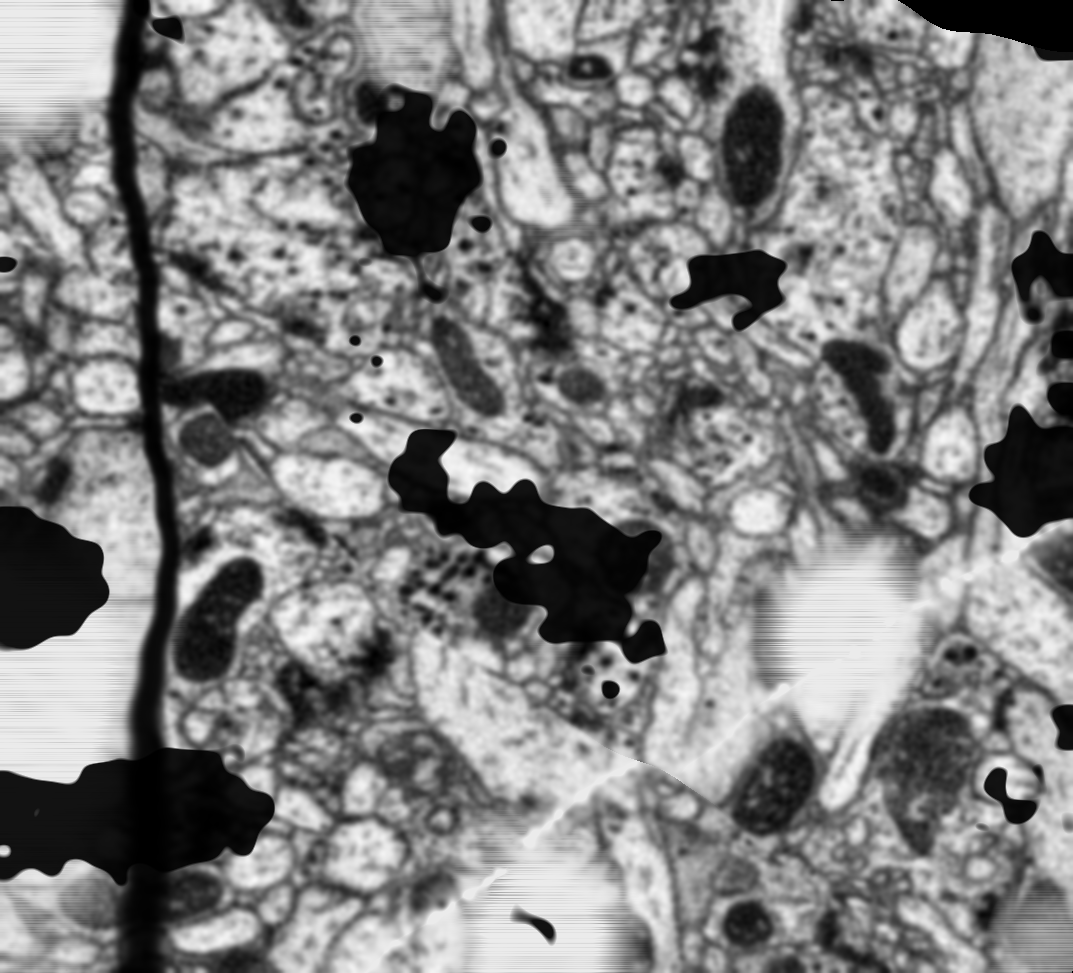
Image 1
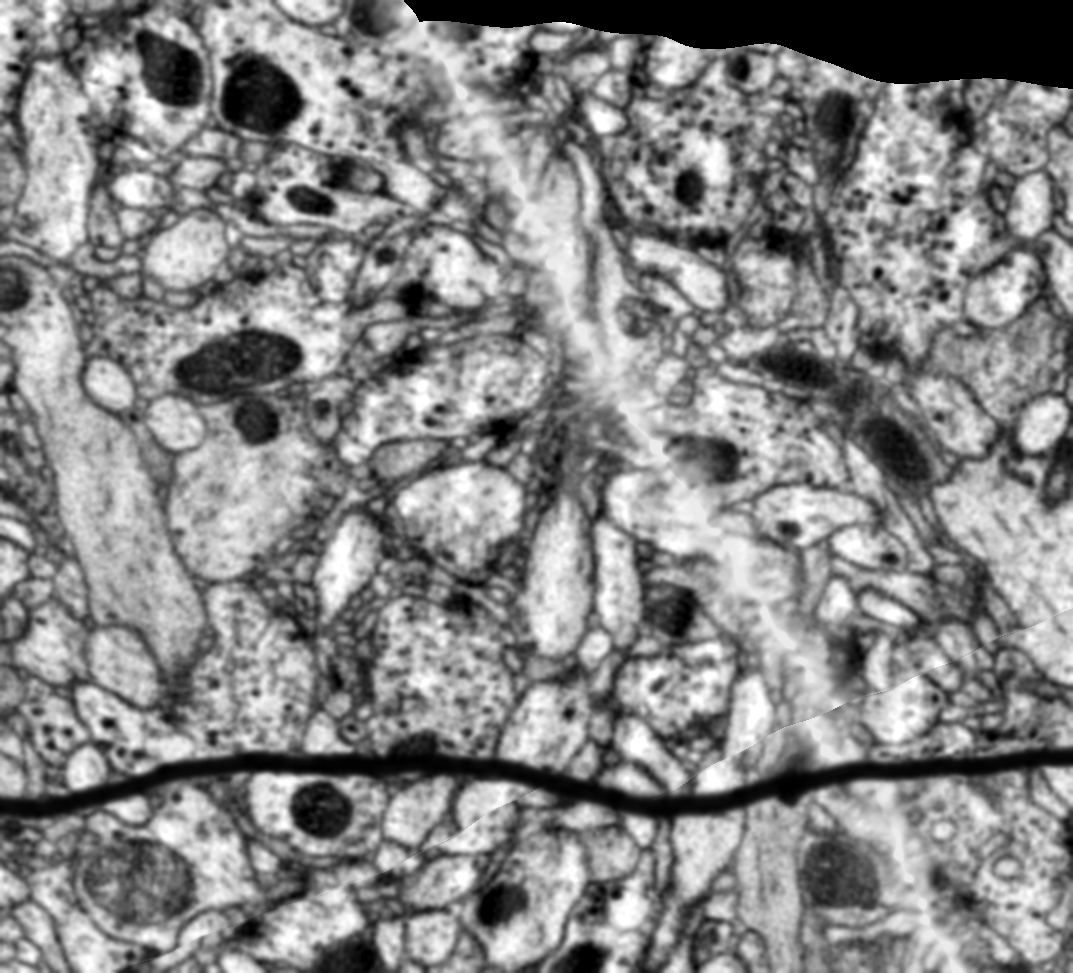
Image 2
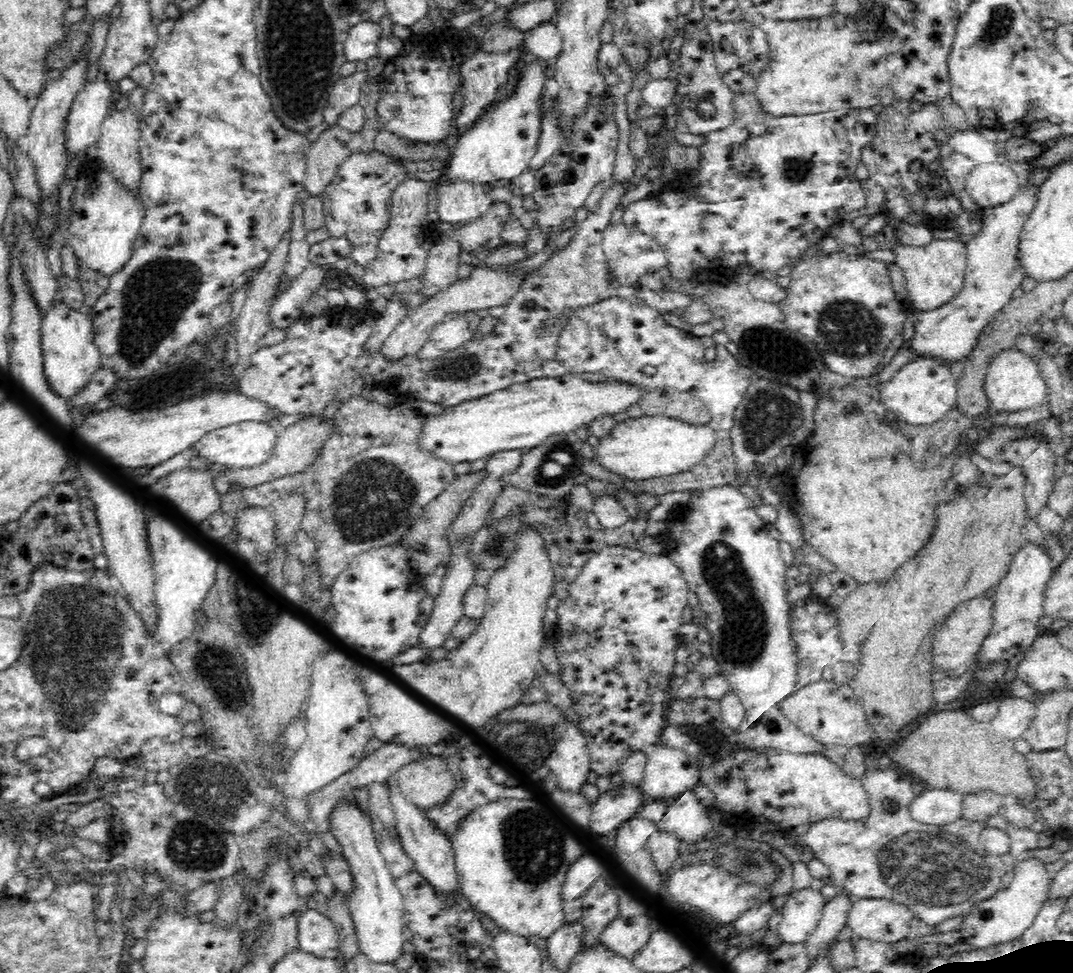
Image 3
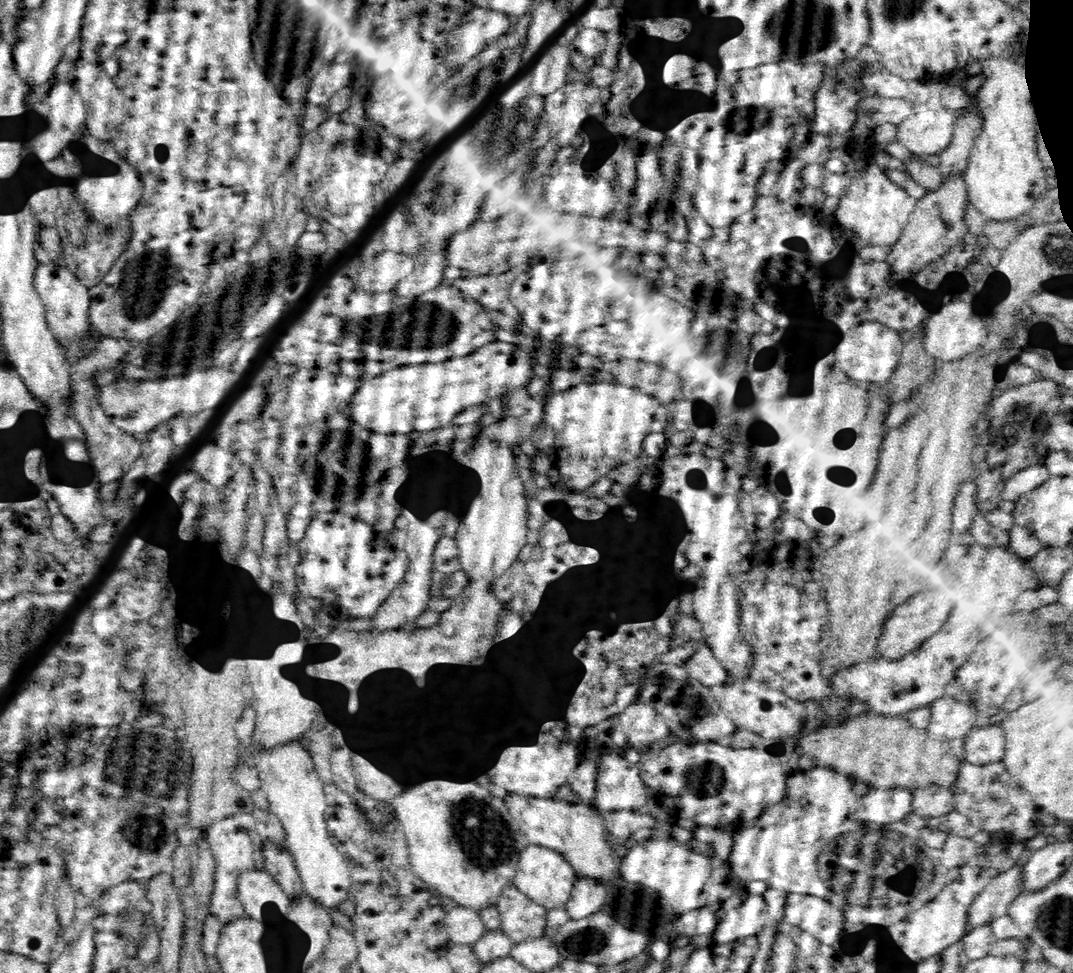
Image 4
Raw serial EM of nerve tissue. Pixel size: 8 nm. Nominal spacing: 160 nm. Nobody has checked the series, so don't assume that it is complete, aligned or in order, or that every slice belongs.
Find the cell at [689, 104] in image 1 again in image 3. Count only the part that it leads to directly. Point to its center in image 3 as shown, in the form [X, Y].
[361, 45]

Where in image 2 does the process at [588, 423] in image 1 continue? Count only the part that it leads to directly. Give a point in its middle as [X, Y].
[632, 326]

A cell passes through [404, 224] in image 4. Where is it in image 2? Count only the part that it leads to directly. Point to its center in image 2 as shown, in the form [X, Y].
[669, 370]

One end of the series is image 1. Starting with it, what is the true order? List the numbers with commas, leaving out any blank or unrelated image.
1, 3, 4, 2

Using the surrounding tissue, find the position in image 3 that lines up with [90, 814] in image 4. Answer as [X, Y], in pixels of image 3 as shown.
[141, 838]

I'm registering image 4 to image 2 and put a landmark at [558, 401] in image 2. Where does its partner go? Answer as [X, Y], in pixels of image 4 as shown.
[502, 309]

